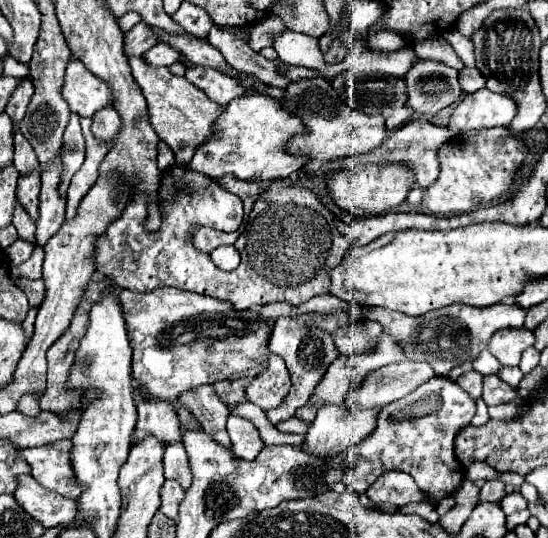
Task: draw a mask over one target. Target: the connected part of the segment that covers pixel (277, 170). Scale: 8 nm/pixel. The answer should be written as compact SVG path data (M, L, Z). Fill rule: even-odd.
M265 94L241 96L231 100L223 108L221 116L213 124L213 134L205 142L197 144L189 168L205 172L215 180L227 174L239 180L257 180L257 182L289 178L293 172L299 172L307 162L307 158L303 156L289 156L285 152L285 142L297 132L303 132L303 124L297 122L295 116L289 116L285 110L281 110L275 98Z

